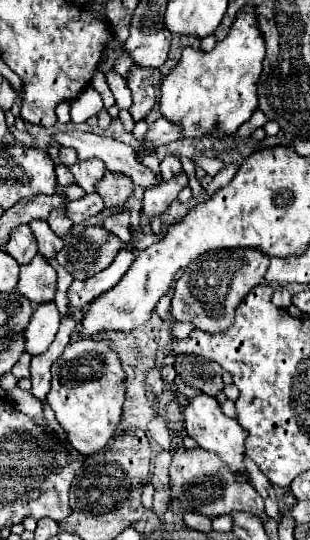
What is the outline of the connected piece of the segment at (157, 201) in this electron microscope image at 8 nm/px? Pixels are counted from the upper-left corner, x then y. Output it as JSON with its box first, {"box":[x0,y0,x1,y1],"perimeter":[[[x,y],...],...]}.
{"box":[142,170,188,218],"perimeter":[[[182,170],[176,178],[166,180],[166,182],[160,182],[154,188],[148,188],[144,192],[144,208],[142,208],[142,212],[148,218],[154,216],[154,214],[162,214],[176,200],[176,196],[180,194],[180,190],[186,184],[188,184],[188,174]]]}

